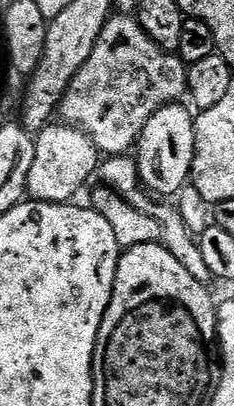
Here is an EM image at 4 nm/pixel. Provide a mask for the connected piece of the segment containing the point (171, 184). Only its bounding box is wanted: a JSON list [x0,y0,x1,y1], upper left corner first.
[136,104,196,195]

